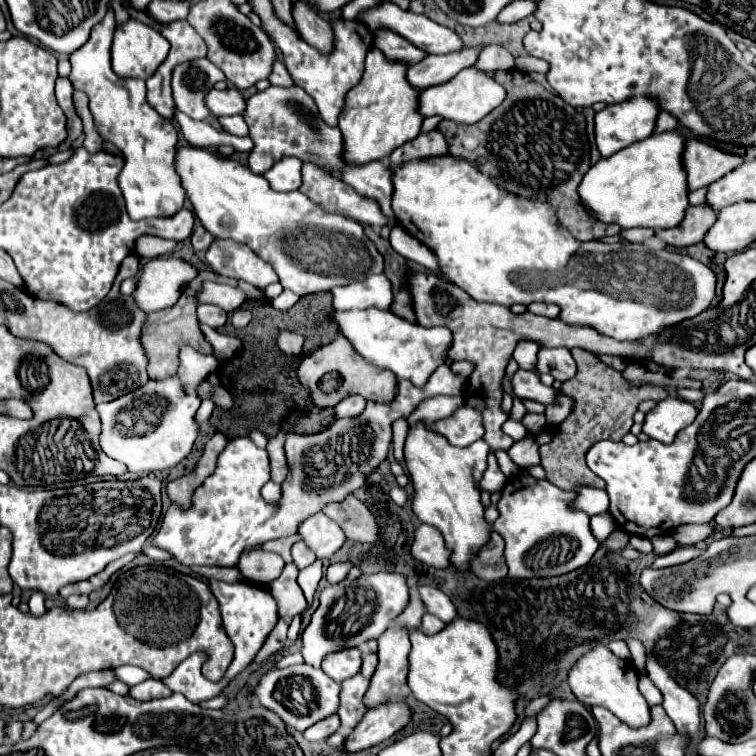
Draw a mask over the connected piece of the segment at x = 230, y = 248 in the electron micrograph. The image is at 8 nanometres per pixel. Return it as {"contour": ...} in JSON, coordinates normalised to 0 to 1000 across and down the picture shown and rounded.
{"contour":[[[307,316],[283,317],[272,332],[272,348],[288,364],[307,366],[312,372],[320,369],[341,382],[352,382],[368,372],[362,356],[352,345],[347,345],[325,324],[317,324]]]}

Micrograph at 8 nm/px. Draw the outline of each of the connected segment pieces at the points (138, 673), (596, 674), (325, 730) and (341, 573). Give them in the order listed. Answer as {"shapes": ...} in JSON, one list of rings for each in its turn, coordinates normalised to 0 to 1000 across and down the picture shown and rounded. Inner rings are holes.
{"shapes":[[[[177,880],[156,882],[156,885],[151,885],[151,890],[153,890],[153,896],[156,896],[159,901],[164,901],[164,903],[167,903],[167,906],[172,906],[172,909],[177,909],[177,906],[188,903],[190,898],[198,898],[198,893],[196,893],[190,885],[177,882]]],[[[788,853],[757,880],[751,890],[751,906],[767,930],[778,935],[786,935],[786,933],[802,935],[833,962],[849,962],[860,956],[860,935],[844,914],[844,890],[836,874],[823,874],[812,869],[799,853]]],[[[447,946],[431,948],[429,954],[421,954],[418,959],[407,962],[407,964],[402,967],[402,978],[407,978],[407,980],[429,980],[431,975],[437,975],[437,972],[447,964],[447,959],[450,959]]],[[[442,745],[442,747],[437,747],[437,750],[431,753],[431,766],[434,766],[434,771],[450,771],[450,769],[460,761],[463,753],[466,753],[463,745]]]]}

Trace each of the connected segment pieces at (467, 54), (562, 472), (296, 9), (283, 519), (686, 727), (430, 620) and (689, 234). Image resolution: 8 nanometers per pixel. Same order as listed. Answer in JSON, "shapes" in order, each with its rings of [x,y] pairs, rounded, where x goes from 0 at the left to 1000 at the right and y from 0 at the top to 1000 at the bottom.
{"shapes":[[[[614,62],[606,70],[593,73],[566,73],[556,81],[556,86],[542,86],[537,104],[550,118],[566,118],[571,112],[582,112],[595,107],[614,89],[624,89],[630,83],[632,67],[638,62]]],[[[754,462],[754,464],[765,480],[765,493],[746,505],[749,508],[743,508],[741,516],[759,528],[759,544],[749,557],[728,567],[730,583],[725,589],[714,589],[714,604],[717,604],[714,615],[722,623],[722,634],[746,649],[751,647],[757,649],[765,642],[799,647],[802,639],[791,628],[786,628],[772,610],[775,597],[794,581],[820,583],[833,570],[839,560],[836,549],[844,544],[844,536],[854,528],[865,530],[878,528],[884,525],[884,517],[878,512],[860,512],[860,509],[836,512],[823,501],[823,493],[799,483],[786,467],[778,467],[775,462]]],[[[394,1],[386,9],[386,20],[392,25],[392,36],[394,36],[397,49],[407,60],[413,60],[415,65],[421,65],[423,70],[437,73],[439,65],[442,65],[442,41],[439,41],[439,33],[426,20],[421,20],[402,1]]],[[[582,483],[563,509],[550,512],[542,504],[526,507],[526,522],[519,533],[484,533],[484,541],[471,554],[444,557],[418,575],[378,575],[381,631],[373,639],[373,660],[368,668],[354,668],[344,657],[344,647],[357,634],[356,604],[351,594],[341,594],[331,578],[312,578],[302,583],[288,604],[286,623],[259,647],[254,671],[238,676],[225,668],[214,684],[214,694],[198,718],[222,729],[235,745],[254,747],[312,747],[325,724],[341,724],[357,713],[384,710],[394,694],[413,679],[423,676],[434,663],[452,663],[460,652],[481,644],[484,626],[489,626],[513,602],[519,583],[519,560],[526,552],[540,552],[550,536],[579,520],[611,522],[616,501],[601,496],[593,483]]],[[[854,866],[854,893],[873,911],[878,922],[876,935],[894,959],[897,970],[918,975],[926,964],[926,927],[910,917],[910,911],[897,906],[860,866]]],[[[561,813],[558,816],[558,835],[563,837],[563,840],[574,840],[574,837],[579,837],[579,835],[585,835],[590,829],[590,824],[587,821],[582,821],[579,816],[571,816],[571,813]]],[[[934,269],[923,274],[910,274],[899,298],[889,303],[870,303],[868,313],[881,324],[905,329],[926,321],[931,316],[931,308],[942,300],[944,292],[947,292],[947,282]]]]}

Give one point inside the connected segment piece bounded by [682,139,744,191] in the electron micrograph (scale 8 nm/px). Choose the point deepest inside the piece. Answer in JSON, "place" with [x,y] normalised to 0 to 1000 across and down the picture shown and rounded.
{"place":[930,217]}

